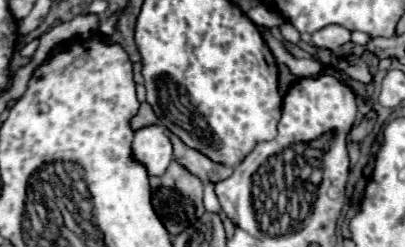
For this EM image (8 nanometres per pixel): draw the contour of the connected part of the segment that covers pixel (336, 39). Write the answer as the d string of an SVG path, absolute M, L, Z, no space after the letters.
M332 24L332 26L326 26L326 28L318 30L318 32L314 32L312 34L312 42L318 48L326 48L326 50L334 52L340 46L344 46L344 44L350 42L350 32L346 28L342 28L342 26Z

